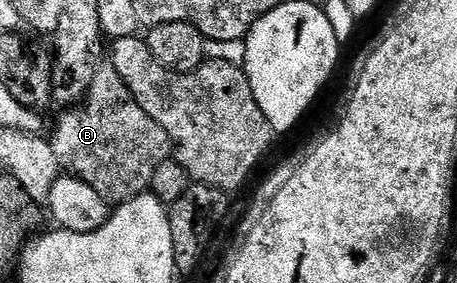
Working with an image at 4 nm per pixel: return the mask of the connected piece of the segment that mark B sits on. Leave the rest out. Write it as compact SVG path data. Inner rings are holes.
M99 66L84 102L63 111L66 112L59 117L54 132L49 132L48 135L58 166L67 176L74 176L90 185L109 205L127 203L143 194L149 188L152 173L156 173L160 161L171 158L172 144L168 133L160 129L160 125L156 125L156 121L152 121L152 117L148 117L144 109L140 109L128 85L124 85L120 73L116 73L114 67Z

